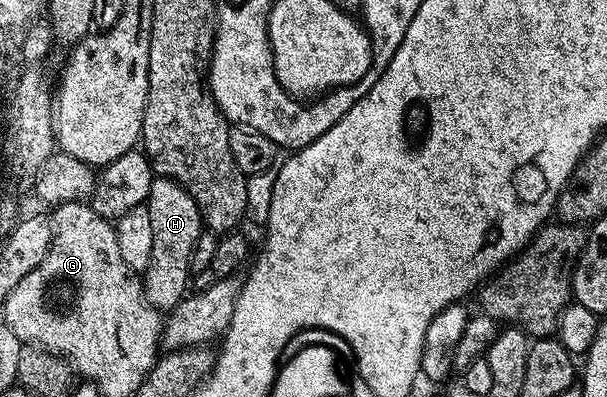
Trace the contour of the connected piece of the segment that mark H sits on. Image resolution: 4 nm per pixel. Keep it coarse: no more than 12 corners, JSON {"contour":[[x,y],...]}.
{"contour":[[154,179],[144,206],[152,258],[149,307],[169,314],[188,295],[204,231],[192,194]]}

